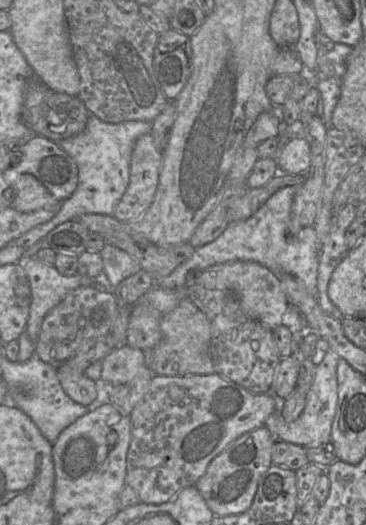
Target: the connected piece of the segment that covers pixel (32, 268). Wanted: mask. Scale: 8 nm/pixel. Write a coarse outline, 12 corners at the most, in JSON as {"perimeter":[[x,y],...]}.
{"perimeter":[[35,257],[21,260],[32,301],[25,331],[36,345],[47,313],[72,290],[94,285]]}

